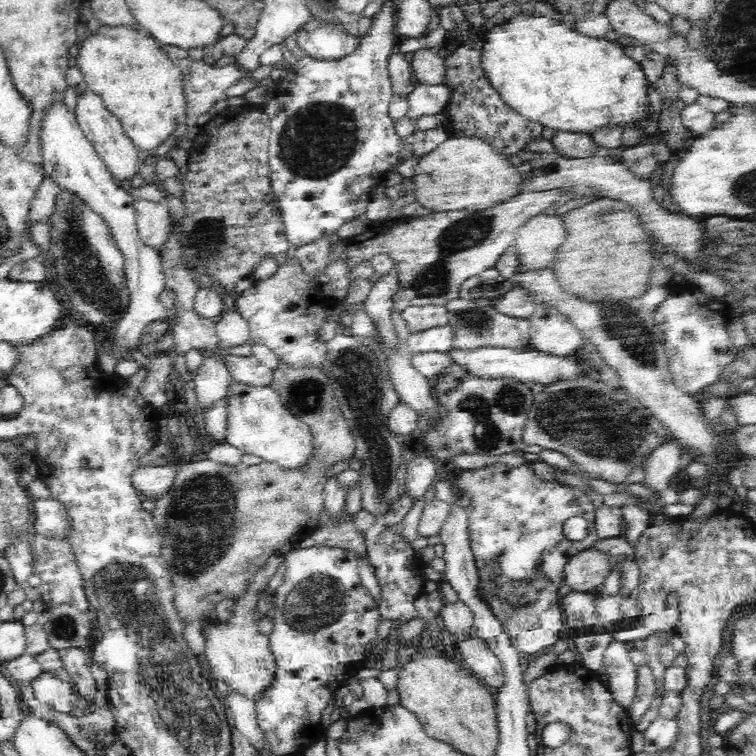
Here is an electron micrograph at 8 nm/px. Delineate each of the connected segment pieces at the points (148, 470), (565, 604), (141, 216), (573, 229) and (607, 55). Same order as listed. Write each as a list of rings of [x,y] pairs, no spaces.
[[[172,464],[138,467],[131,474],[131,485],[143,499],[155,501],[170,492],[176,475],[177,467]]]
[[[568,592],[560,598],[566,626],[582,628],[598,625],[595,615],[594,593]]]
[[[135,198],[131,208],[135,210],[135,226],[139,237],[146,245],[160,251],[171,230],[170,212],[164,201],[158,203]]]
[[[597,196],[592,202],[564,214],[562,220],[566,227],[566,242],[558,248],[556,262],[552,268],[562,292],[587,304],[607,304],[607,306],[621,303],[623,305],[623,302],[638,300],[648,292],[654,262],[650,253],[653,241],[644,230],[641,220],[625,202]]]
[[[523,14],[514,16],[510,23],[490,30],[490,33],[484,35],[481,41],[485,47],[483,48],[483,68],[485,68],[485,72],[489,74],[490,83],[492,83],[493,88],[500,94],[504,102],[525,118],[543,124],[546,128],[552,128],[552,130],[555,131],[570,132],[572,134],[591,135],[594,130],[602,130],[602,128],[623,129],[634,126],[634,128],[642,130],[643,142],[649,142],[649,144],[664,142],[664,133],[660,131],[660,128],[658,132],[652,132],[652,134],[648,132],[648,130],[650,130],[650,120],[654,118],[654,108],[650,106],[649,81],[646,80],[646,74],[644,74],[644,70],[642,70],[641,63],[632,60],[632,58],[628,58],[626,52],[624,52],[625,48],[620,46],[617,42],[610,42],[606,40],[606,38],[596,39],[583,36],[576,32],[575,26],[567,27],[554,18],[548,18],[547,16],[524,16]]]

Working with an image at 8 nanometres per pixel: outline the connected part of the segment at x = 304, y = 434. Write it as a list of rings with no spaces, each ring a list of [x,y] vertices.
[[[232,379],[227,388],[228,404],[226,404],[226,436],[225,442],[239,448],[243,454],[256,454],[264,462],[271,462],[286,469],[303,465],[310,458],[313,441],[309,426],[288,408],[278,391],[272,387],[254,386]]]

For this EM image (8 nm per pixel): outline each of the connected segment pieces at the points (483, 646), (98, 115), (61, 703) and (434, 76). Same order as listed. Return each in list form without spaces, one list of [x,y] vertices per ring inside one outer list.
[[[474,633],[468,634],[456,643],[456,648],[464,660],[462,666],[476,675],[484,686],[496,691],[506,682],[502,661],[496,657],[483,638],[474,636]]]
[[[84,90],[78,96],[78,104],[74,111],[77,116],[77,121],[87,136],[88,140],[94,146],[94,150],[104,162],[107,170],[117,180],[122,183],[123,181],[129,182],[137,173],[137,153],[139,149],[134,146],[134,143],[126,136],[123,131],[121,122],[106,109],[105,103],[102,101],[101,96],[92,90]]]
[[[42,672],[31,685],[34,687],[36,699],[46,703],[54,712],[76,713],[76,701],[79,694],[73,683],[62,681],[54,673]]]
[[[430,48],[410,55],[415,84],[440,86],[446,84],[447,67],[445,60],[431,52]]]

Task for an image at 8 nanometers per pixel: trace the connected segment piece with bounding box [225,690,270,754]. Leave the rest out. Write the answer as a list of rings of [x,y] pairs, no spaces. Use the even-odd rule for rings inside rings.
[[[229,690],[225,696],[227,700],[229,719],[232,719],[236,728],[246,736],[250,746],[256,750],[257,754],[263,754],[266,746],[270,744],[270,739],[258,725],[255,702],[246,700]]]

